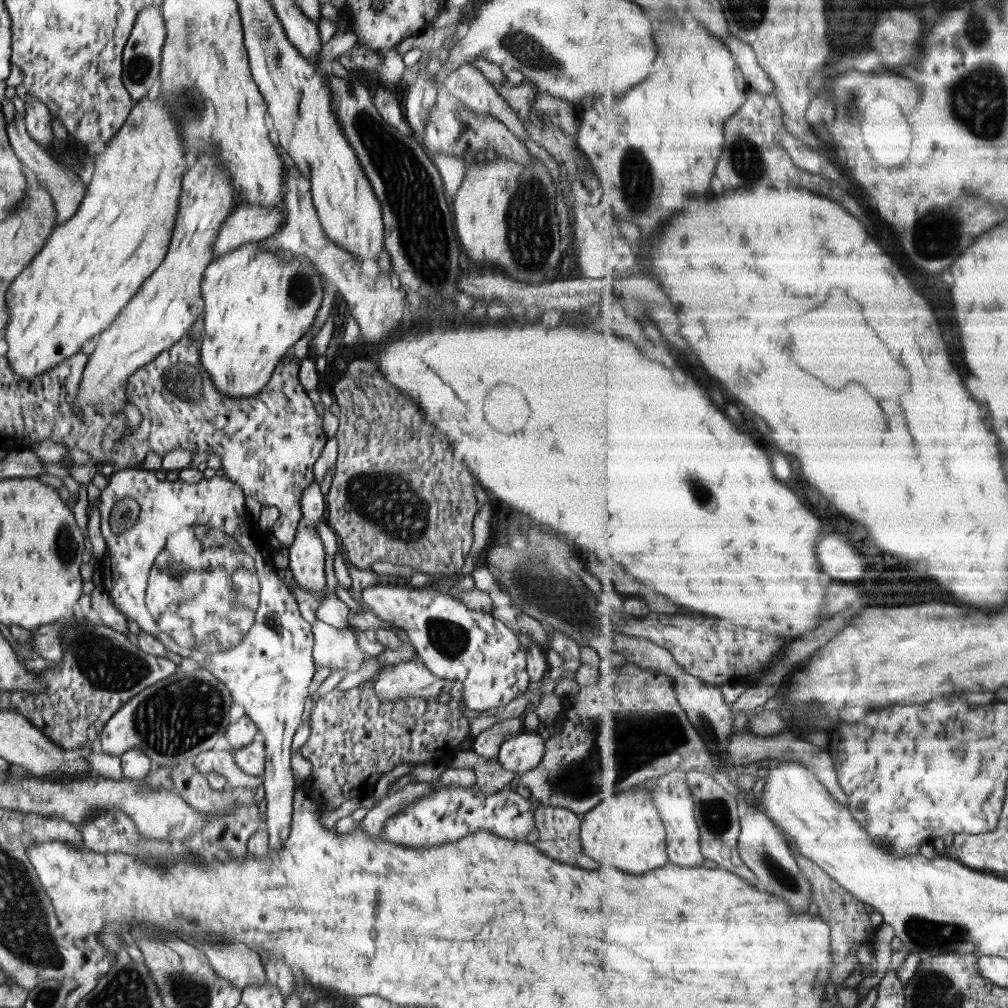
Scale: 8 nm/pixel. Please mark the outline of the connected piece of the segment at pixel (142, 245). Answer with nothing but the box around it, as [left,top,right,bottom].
[2,93,187,380]

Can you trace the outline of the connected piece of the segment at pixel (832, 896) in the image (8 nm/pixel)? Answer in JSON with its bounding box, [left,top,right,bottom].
[790,837,878,988]

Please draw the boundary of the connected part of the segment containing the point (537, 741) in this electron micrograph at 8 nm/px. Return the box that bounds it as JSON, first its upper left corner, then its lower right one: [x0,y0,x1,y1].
[497,732,545,776]

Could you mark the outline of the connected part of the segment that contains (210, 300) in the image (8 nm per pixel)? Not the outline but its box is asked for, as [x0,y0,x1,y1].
[200,243,324,398]

